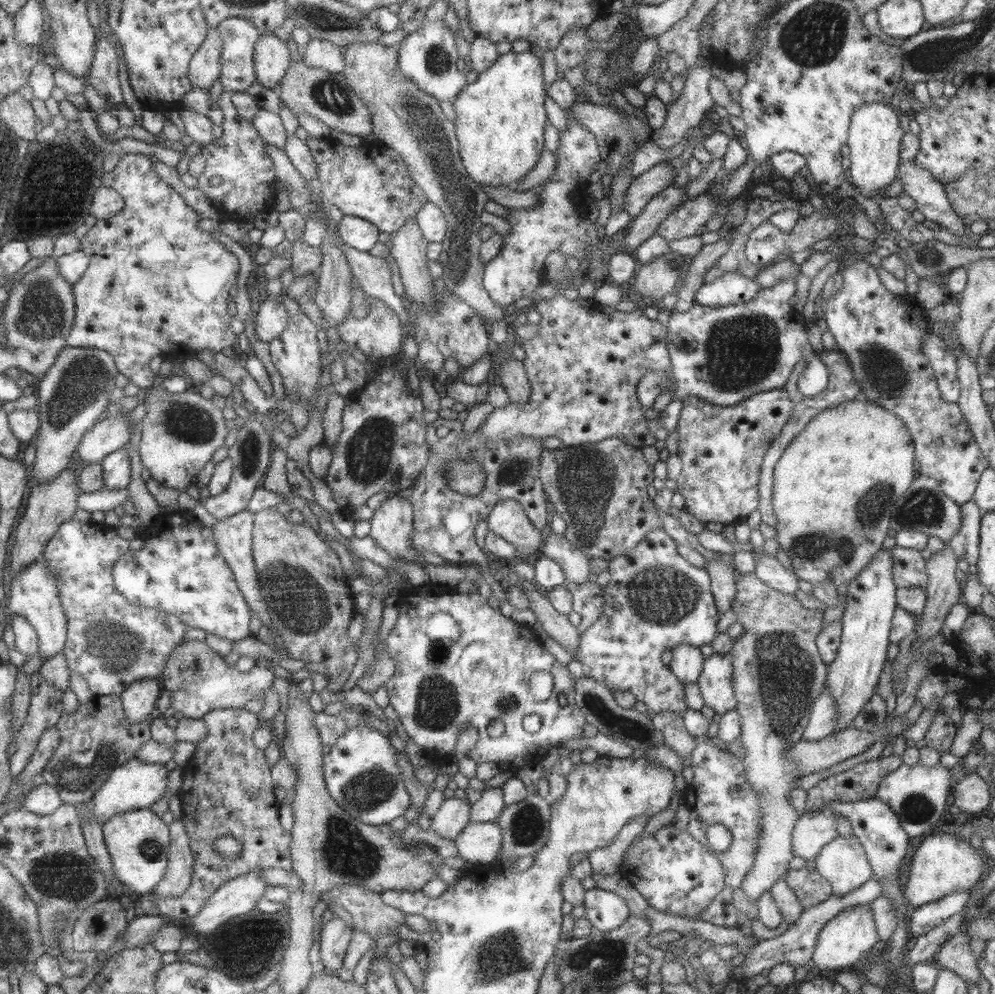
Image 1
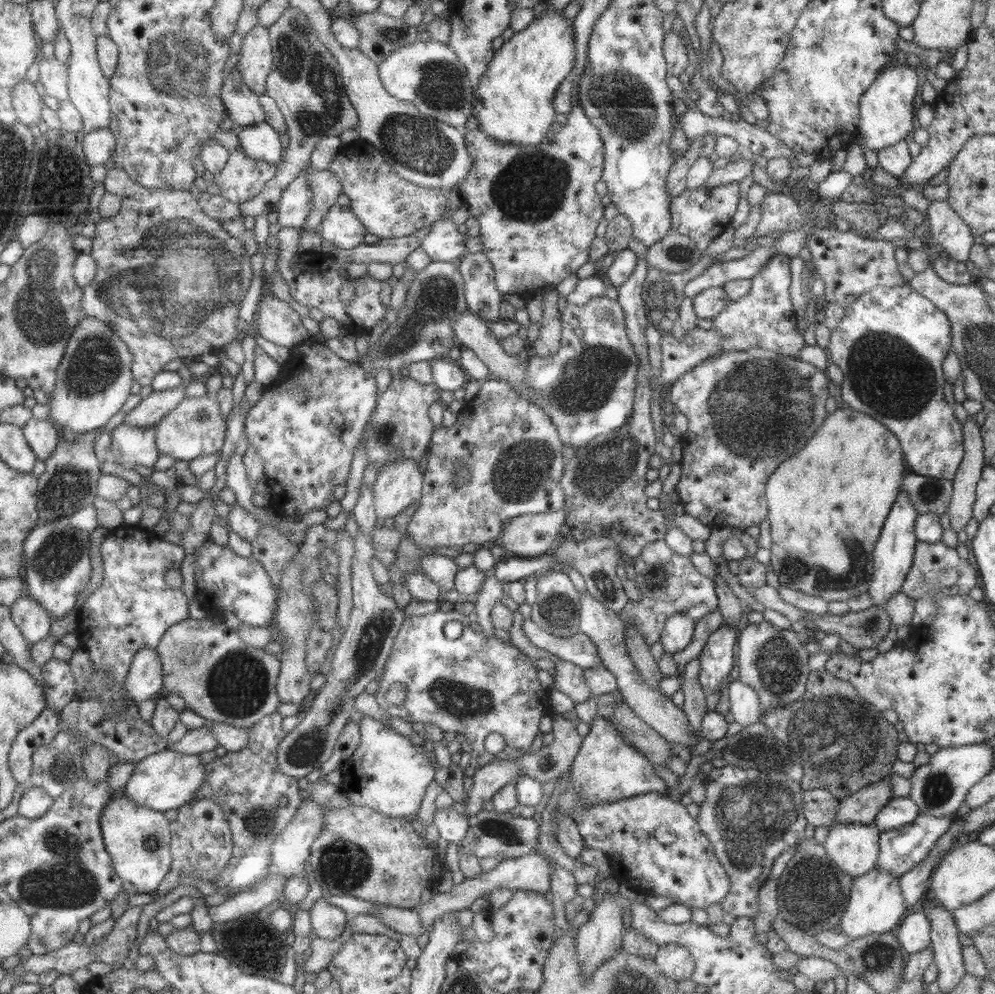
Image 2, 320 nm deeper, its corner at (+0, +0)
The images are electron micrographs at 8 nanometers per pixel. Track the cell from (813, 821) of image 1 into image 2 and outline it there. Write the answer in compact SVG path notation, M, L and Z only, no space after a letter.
M885 777L877 782L854 790L840 799L837 815L833 824L865 824L872 825L877 812L892 799L891 779Z

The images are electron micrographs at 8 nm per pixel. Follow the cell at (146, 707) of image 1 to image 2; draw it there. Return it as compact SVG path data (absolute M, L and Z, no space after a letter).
M143 648L135 655L128 678L125 680L129 694L136 702L157 700L165 694L164 666L156 648Z

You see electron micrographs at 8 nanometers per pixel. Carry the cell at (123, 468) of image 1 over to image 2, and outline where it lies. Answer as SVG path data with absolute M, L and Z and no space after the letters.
M121 424L111 432L111 459L133 468L135 464L152 467L162 452L158 447L158 428Z

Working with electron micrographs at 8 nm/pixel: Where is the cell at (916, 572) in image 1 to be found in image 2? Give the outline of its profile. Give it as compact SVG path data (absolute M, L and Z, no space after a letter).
M939 540L934 543L921 542L914 546L912 565L909 567L899 592L913 600L913 616L909 620L911 628L931 625L937 614L936 600L941 596L967 595L977 584L977 574L967 559L961 559L954 548Z

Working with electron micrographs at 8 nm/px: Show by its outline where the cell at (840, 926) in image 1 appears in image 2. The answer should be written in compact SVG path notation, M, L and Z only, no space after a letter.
M871 870L852 880L847 905L840 918L840 929L851 939L876 935L884 932L894 932L901 919L907 913L905 902L899 890L899 878L891 876L887 871Z

